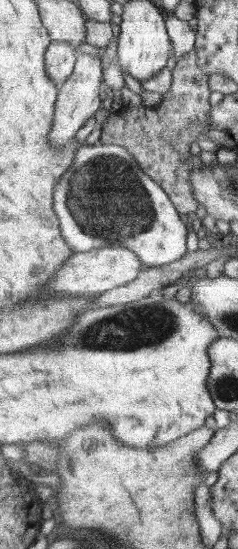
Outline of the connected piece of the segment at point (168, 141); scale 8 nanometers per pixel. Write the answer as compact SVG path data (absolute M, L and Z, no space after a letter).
M196 47L175 64L172 73L171 90L162 96L160 104L155 107L124 107L119 114L108 116L99 142L102 145L115 144L127 148L142 170L170 196L175 209L186 217L189 212L199 210L199 200L195 198L192 185L188 182L190 171L194 167L186 159L189 157L189 145L197 141L198 136L204 132L205 123L212 111L209 104L211 74L199 68Z

